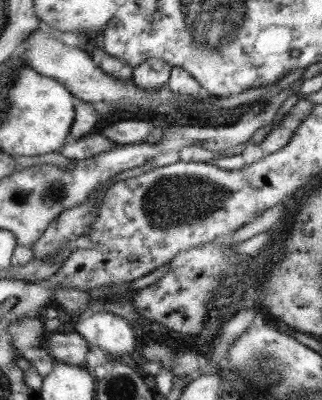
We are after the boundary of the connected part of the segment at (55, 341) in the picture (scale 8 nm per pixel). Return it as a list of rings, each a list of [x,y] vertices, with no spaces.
[[[76,332],[48,333],[46,336],[45,350],[54,361],[81,366],[88,348],[89,344]]]

